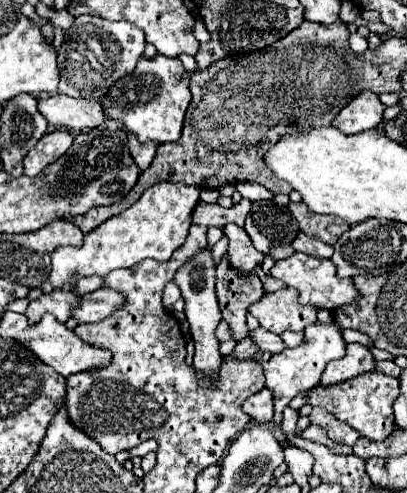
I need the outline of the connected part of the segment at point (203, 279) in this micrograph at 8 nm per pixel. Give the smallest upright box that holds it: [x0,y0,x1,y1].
[175,248,221,378]

